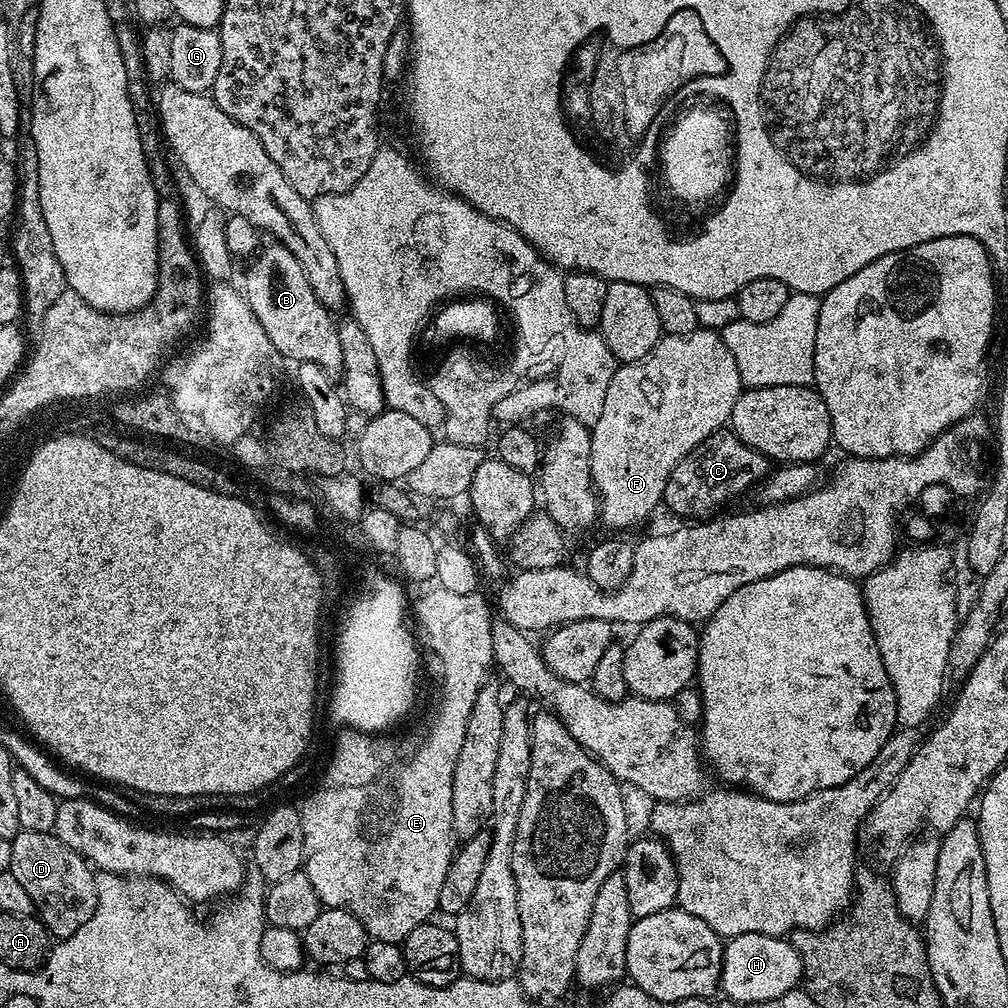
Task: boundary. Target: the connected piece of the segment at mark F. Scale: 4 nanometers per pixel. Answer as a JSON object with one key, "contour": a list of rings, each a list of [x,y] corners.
{"contour":[[[699,327],[690,334],[681,336],[661,335],[660,341],[654,346],[646,358],[635,360],[629,364],[621,363],[617,367],[614,378],[610,378],[610,386],[606,389],[606,402],[602,406],[602,414],[598,417],[598,422],[591,425],[591,476],[592,483],[600,493],[601,521],[612,528],[628,528],[644,521],[663,501],[666,482],[669,481],[670,474],[675,466],[694,448],[699,442],[705,440],[710,434],[721,431],[731,421],[734,402],[738,402],[742,391],[738,366],[734,366],[734,358],[730,355],[730,350],[726,350],[726,342],[719,331],[712,331],[708,328]]]}

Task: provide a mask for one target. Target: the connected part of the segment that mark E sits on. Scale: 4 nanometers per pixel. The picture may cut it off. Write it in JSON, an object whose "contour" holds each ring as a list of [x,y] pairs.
{"contour":[[[439,586],[433,587],[433,592],[428,592],[420,601],[415,601],[414,604],[414,628],[418,633],[418,640],[425,649],[429,648],[434,655],[440,659],[440,672],[444,677],[440,680],[440,701],[436,704],[436,716],[432,716],[425,722],[424,728],[416,728],[413,732],[408,732],[405,736],[392,736],[394,734],[369,734],[366,732],[344,730],[342,734],[336,740],[336,745],[332,748],[332,757],[328,760],[328,769],[324,772],[324,777],[320,780],[320,785],[305,798],[304,801],[298,804],[300,809],[300,817],[302,818],[302,834],[304,835],[304,862],[302,865],[302,871],[304,871],[310,878],[310,886],[314,886],[314,890],[318,894],[321,905],[325,908],[341,908],[346,910],[350,914],[354,914],[354,918],[358,918],[358,922],[362,922],[362,926],[368,932],[369,937],[374,940],[381,940],[382,942],[394,942],[395,944],[403,945],[404,939],[410,934],[410,930],[414,930],[418,926],[429,923],[433,919],[432,915],[437,915],[440,903],[438,902],[438,893],[442,891],[442,882],[446,882],[446,874],[450,870],[450,862],[454,855],[454,829],[452,823],[454,822],[454,810],[452,809],[452,783],[454,782],[454,774],[456,773],[456,767],[458,766],[458,754],[462,754],[462,742],[466,742],[466,730],[468,729],[468,719],[470,714],[474,710],[474,702],[478,698],[481,688],[484,687],[486,681],[489,679],[488,667],[491,669],[494,664],[494,657],[492,655],[492,629],[494,627],[494,619],[492,620],[492,612],[488,609],[486,601],[480,597],[480,594],[471,592],[470,594],[450,594],[450,590],[441,588]]]}

